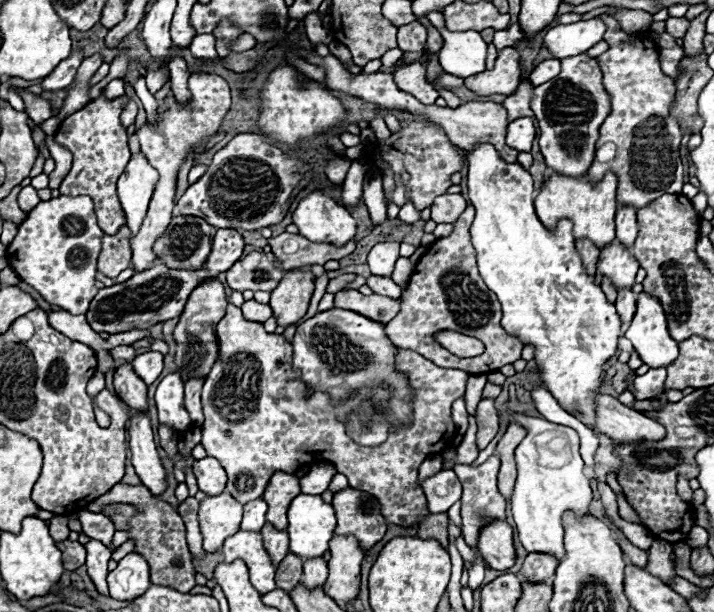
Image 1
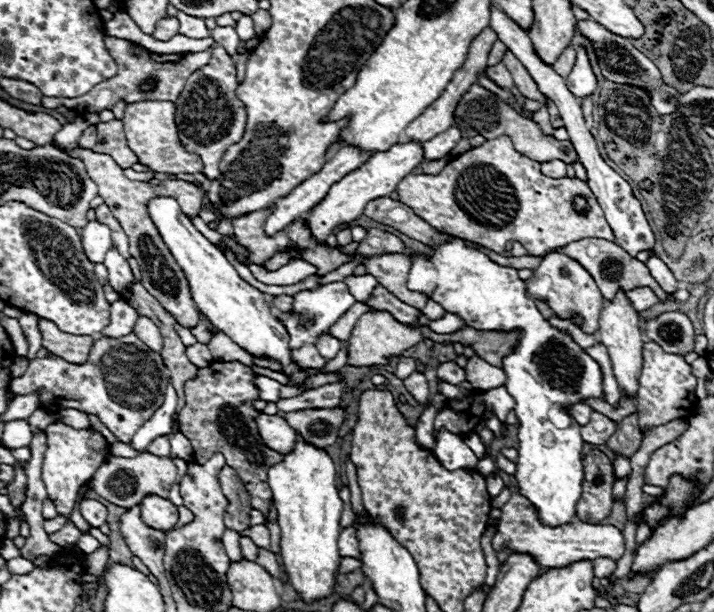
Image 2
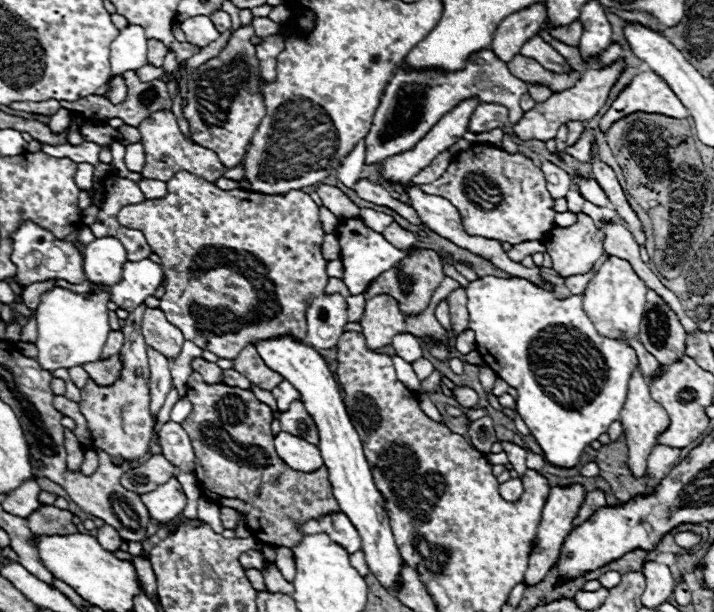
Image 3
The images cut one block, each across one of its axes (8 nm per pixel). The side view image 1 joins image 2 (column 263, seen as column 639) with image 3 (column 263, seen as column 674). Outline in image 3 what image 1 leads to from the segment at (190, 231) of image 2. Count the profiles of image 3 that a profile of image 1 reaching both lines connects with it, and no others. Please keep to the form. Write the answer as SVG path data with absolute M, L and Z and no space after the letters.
M274 338L274 340L264 340L254 344L258 348L258 354L270 366L274 372L282 374L292 386L300 392L300 398L308 410L308 414L314 418L318 432L320 432L320 454L324 458L324 464L328 468L328 478L334 490L334 498L338 500L340 510L350 518L354 528L358 530L362 538L362 552L366 558L366 564L370 572L376 576L376 580L392 592L394 584L398 582L400 566L402 566L402 556L396 548L388 514L384 508L384 498L378 492L368 460L364 456L364 448L360 442L360 436L356 428L350 422L350 416L346 412L344 400L340 396L340 388L328 370L324 358L312 348L306 346L294 338Z

